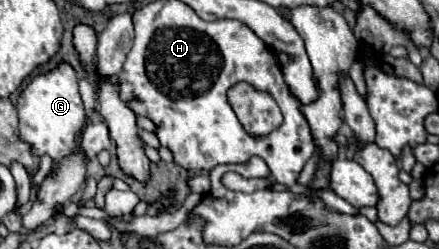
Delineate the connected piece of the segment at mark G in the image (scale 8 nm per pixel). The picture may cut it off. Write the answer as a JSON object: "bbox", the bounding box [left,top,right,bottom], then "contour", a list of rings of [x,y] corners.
{"bbox":[17,61,85,161],"contour":[[[61,61],[55,69],[35,75],[21,91],[17,99],[17,111],[21,139],[29,141],[39,157],[47,153],[57,161],[61,153],[71,153],[73,145],[77,145],[77,133],[85,127],[85,107],[79,95],[77,71],[67,61]]]}

